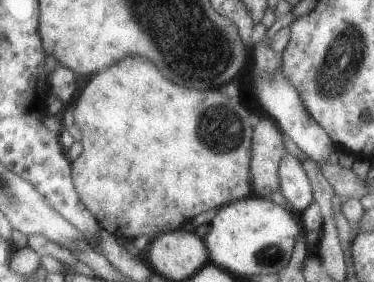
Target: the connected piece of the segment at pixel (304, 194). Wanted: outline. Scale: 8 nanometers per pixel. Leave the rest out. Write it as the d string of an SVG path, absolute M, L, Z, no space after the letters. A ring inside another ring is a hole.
M288 151L278 168L279 186L289 208L300 215L313 201L312 184L301 161Z

